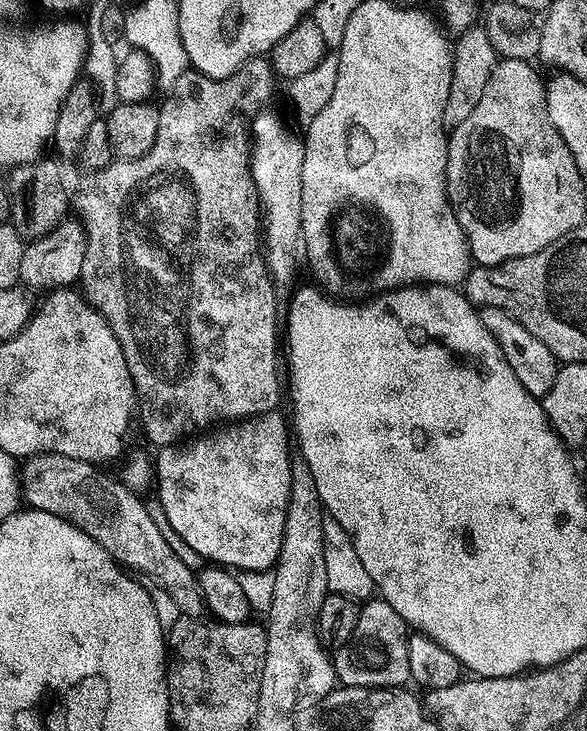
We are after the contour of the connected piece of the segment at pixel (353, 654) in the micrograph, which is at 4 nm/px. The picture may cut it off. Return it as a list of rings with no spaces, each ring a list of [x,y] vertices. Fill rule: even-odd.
[[[373,598],[361,607],[354,634],[334,652],[336,679],[346,688],[400,688],[411,681],[408,624],[384,600]]]

